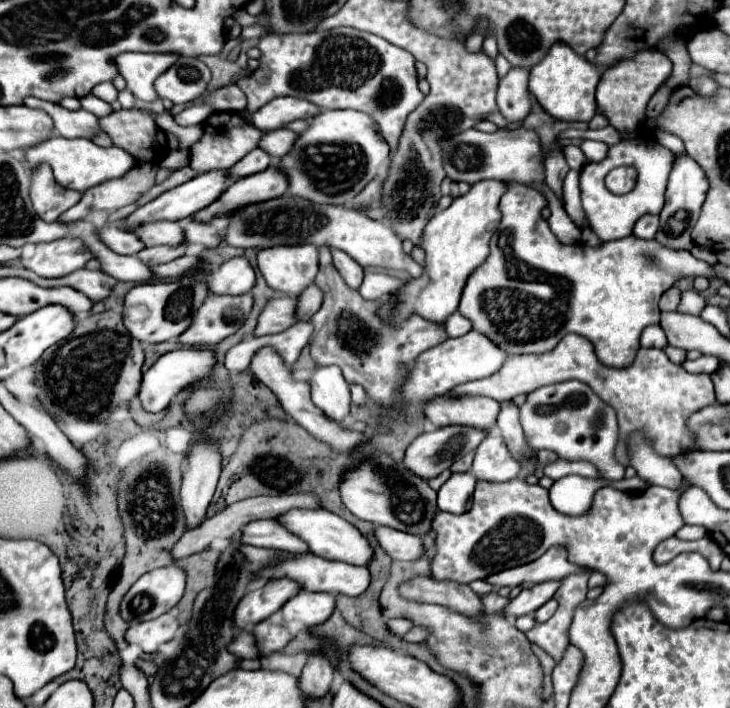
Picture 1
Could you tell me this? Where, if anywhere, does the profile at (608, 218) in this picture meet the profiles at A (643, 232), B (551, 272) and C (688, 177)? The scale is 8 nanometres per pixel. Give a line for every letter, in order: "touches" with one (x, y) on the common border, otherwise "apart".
A: touches (641, 217)
B: touches (617, 239)
C: touches (666, 184)

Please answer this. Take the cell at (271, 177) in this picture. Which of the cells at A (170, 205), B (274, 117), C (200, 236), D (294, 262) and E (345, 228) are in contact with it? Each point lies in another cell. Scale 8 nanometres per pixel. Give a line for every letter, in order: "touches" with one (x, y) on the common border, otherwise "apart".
A: touches (210, 203)
B: apart
C: touches (201, 222)
D: apart
E: touches (251, 203)

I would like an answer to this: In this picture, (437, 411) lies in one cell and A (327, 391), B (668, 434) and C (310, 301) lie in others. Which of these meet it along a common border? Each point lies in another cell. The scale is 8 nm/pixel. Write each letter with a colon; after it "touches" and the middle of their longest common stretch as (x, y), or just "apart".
A: apart
B: touches (475, 395)
C: apart

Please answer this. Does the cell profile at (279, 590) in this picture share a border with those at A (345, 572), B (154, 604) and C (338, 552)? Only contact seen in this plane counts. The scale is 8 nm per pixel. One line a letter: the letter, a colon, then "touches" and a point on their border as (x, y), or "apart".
A: touches (290, 579)
B: apart
C: apart

